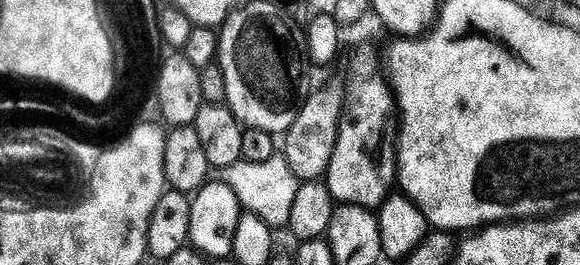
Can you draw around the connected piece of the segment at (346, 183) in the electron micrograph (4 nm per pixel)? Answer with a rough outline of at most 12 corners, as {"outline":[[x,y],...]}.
{"outline":[[343,114],[325,175],[336,203],[392,197],[398,145],[389,122]]}

